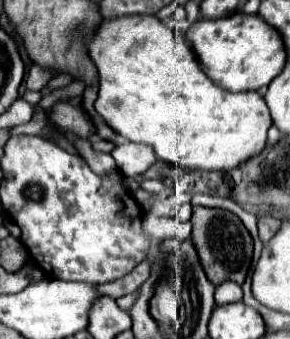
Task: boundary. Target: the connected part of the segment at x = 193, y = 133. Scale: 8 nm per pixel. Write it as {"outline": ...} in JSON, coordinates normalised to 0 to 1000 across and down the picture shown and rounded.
{"outline":[[[414,47],[414,53],[352,59],[352,65],[338,71],[338,88],[331,88],[310,112],[297,112],[290,124],[297,124],[297,153],[310,153],[303,165],[317,171],[331,206],[338,206],[338,298],[328,298],[324,319],[331,330],[366,354],[366,366],[372,366],[393,389],[407,389],[414,401],[428,401],[434,413],[517,425],[552,472],[600,478],[600,484],[634,490],[634,496],[683,496],[683,501],[800,501],[800,496],[814,496],[834,472],[855,472],[862,460],[890,454],[890,448],[910,437],[917,389],[924,389],[924,378],[931,378],[931,366],[938,366],[938,348],[931,348],[931,330],[924,330],[924,319],[917,319],[910,289],[903,289],[890,271],[793,271],[793,265],[766,265],[766,260],[752,260],[745,248],[731,248],[724,230],[710,230],[703,212],[690,206],[676,165],[669,165],[662,147],[634,130],[634,118],[607,112],[607,100],[600,100],[566,65],[552,65],[538,47]]]}

